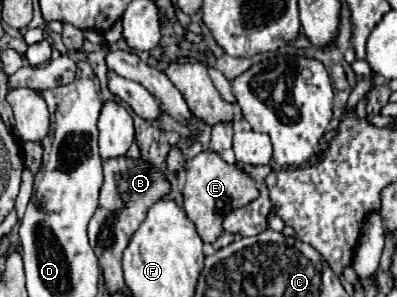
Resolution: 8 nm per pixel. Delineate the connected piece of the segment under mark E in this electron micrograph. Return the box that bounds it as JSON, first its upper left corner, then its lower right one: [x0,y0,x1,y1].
[183,152,259,242]

